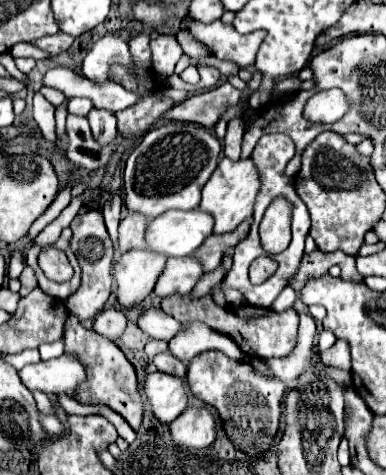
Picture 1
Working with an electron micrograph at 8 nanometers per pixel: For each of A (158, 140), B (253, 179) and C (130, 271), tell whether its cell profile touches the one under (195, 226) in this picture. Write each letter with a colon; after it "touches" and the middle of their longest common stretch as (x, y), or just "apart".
A: touches (172, 209)
B: touches (211, 215)
C: touches (157, 251)

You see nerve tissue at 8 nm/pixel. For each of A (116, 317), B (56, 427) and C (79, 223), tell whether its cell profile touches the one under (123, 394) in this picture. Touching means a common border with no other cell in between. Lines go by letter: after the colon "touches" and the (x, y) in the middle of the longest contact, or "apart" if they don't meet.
A: touches (104, 335)
B: apart
C: touches (76, 316)

